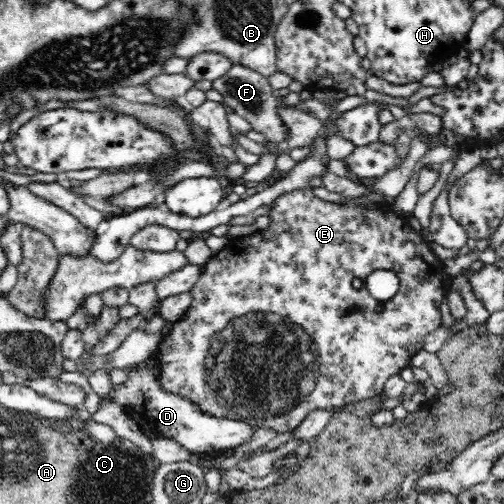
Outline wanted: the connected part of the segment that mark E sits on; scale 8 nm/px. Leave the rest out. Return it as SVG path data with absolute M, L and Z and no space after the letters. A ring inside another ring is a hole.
M308 187L304 190L293 190L289 193L284 193L282 196L279 196L272 204L271 209L269 210L269 215L271 218L270 224L259 232L251 233L250 235L244 235L242 237L232 238L229 243L215 254L208 262L203 265L203 271L200 275L200 278L196 281L194 288L190 290L190 295L192 297L192 303L184 315L174 322L172 329L164 332L163 341L160 343L158 350L158 369L159 369L159 383L164 391L168 393L174 393L184 399L188 399L194 407L198 407L200 411L208 413L218 418L227 418L230 420L237 420L238 422L243 422L251 427L256 428L270 428L275 430L276 434L284 434L285 432L290 432L290 430L296 428L310 412L314 410L328 410L336 409L350 402L354 402L359 399L370 398L376 396L376 394L381 394L384 391L384 386L386 382L396 374L400 375L400 372L404 368L409 367L409 360L413 355L416 355L421 349L423 349L424 338L437 330L442 324L443 320L441 319L441 301L443 300L442 296L447 294L450 291L450 280L448 274L444 271L443 261L441 261L436 254L428 247L429 243L423 238L421 233L414 231L414 228L408 223L408 221L398 216L393 210L389 210L387 207L366 207L362 204L338 204L327 201L322 201L318 197L314 196L312 193L312 188ZM375 270L392 270L395 272L398 277L398 292L390 298L390 301L376 301L374 297L370 294L370 291L366 287L366 277L369 274L372 274Z

